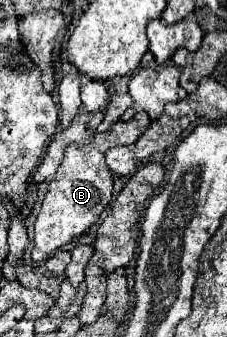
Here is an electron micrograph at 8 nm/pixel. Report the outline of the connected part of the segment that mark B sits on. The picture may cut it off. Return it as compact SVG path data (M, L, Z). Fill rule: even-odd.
M141 111L131 121L117 121L109 131L95 133L91 141L73 143L67 147L65 159L49 183L49 191L43 199L41 213L35 221L35 239L31 251L33 261L41 263L49 259L61 247L85 235L101 219L101 213L109 207L113 197L113 173L105 163L105 151L111 145L117 147L135 143L149 125L151 125L149 115Z

